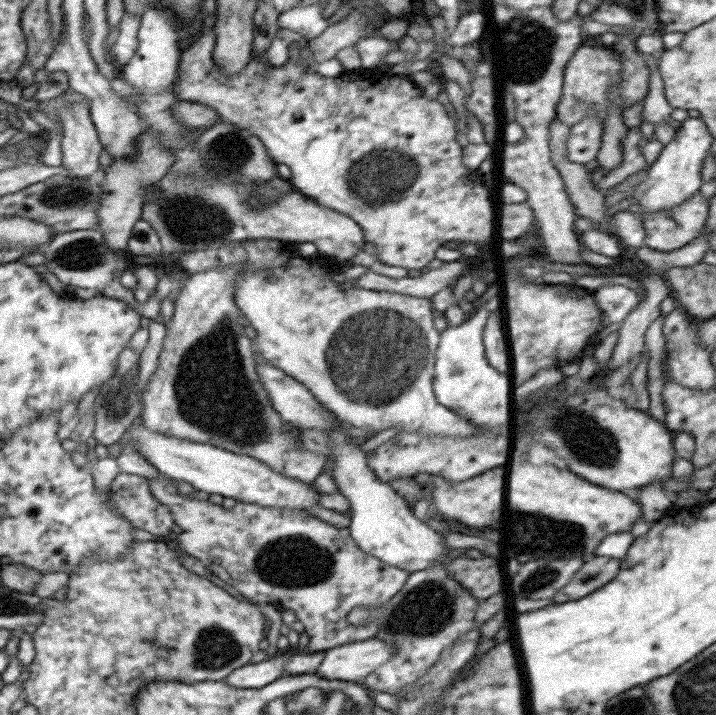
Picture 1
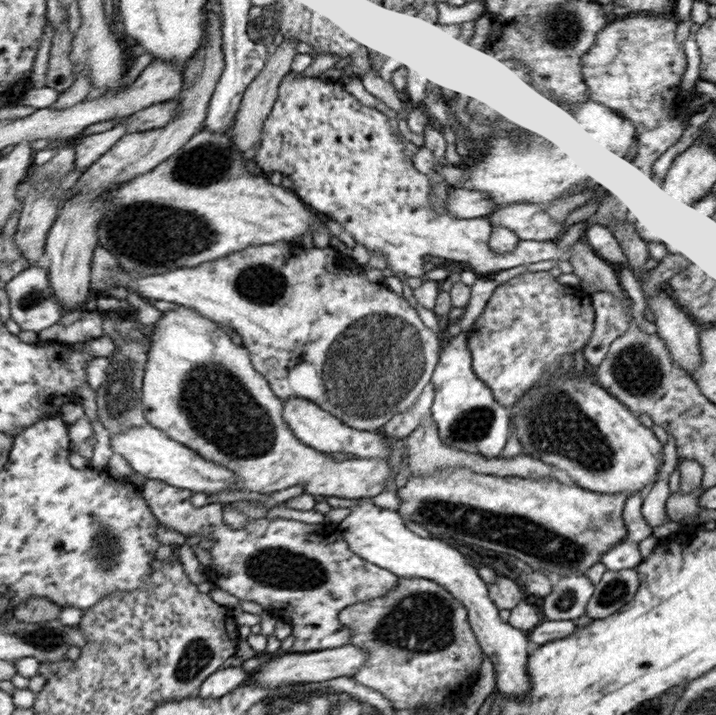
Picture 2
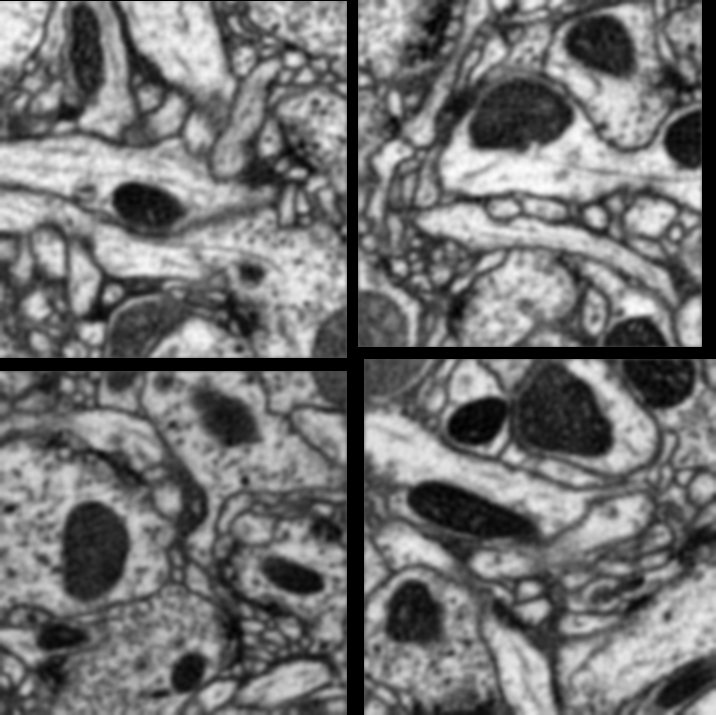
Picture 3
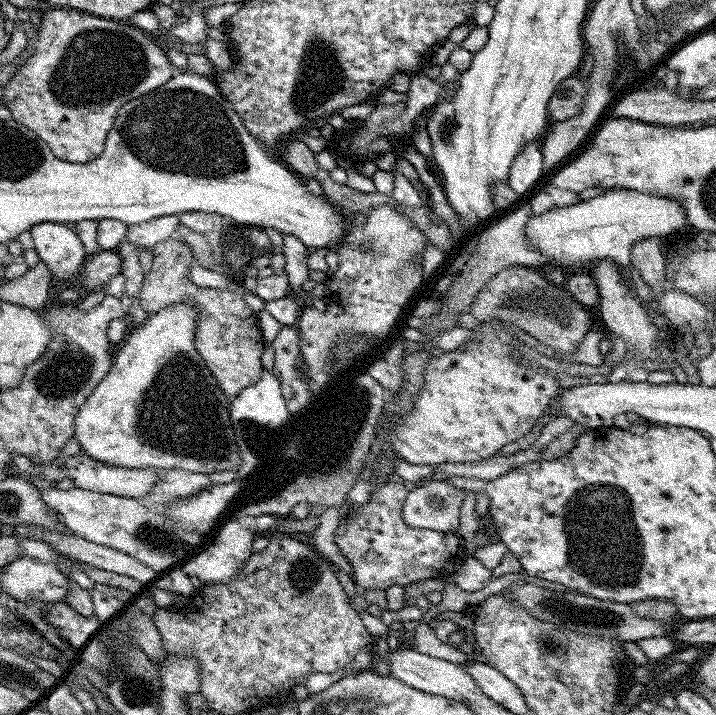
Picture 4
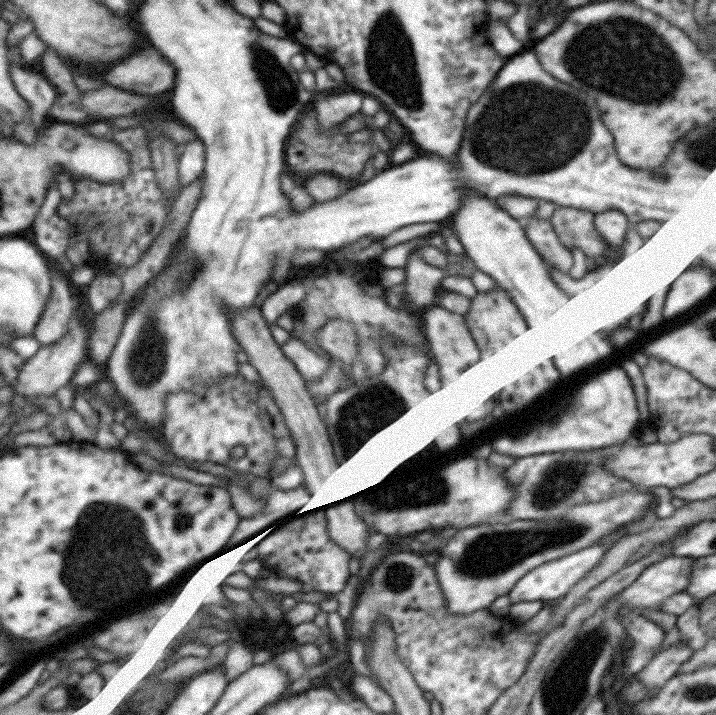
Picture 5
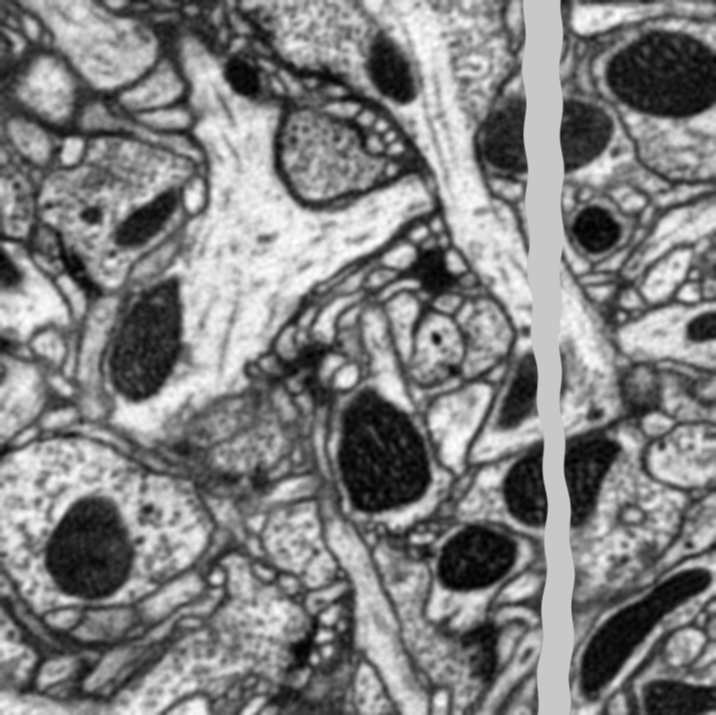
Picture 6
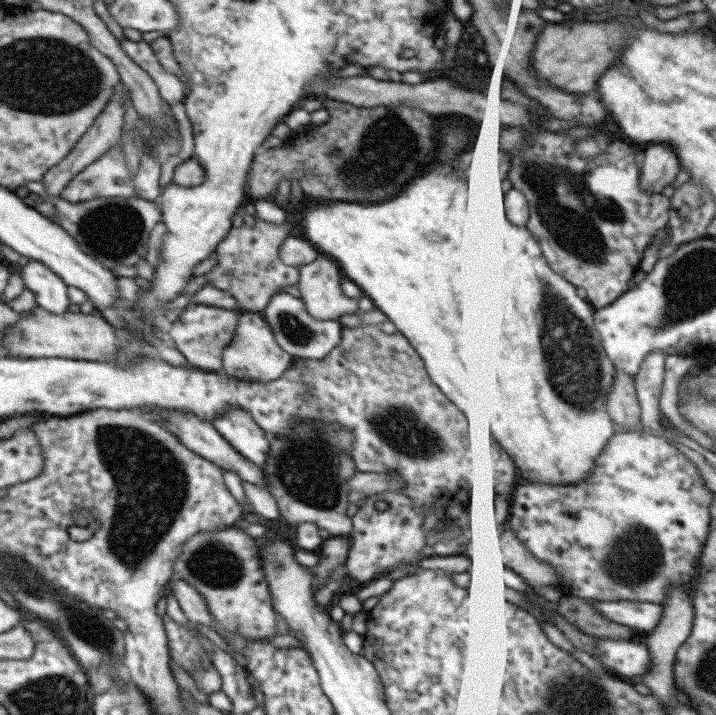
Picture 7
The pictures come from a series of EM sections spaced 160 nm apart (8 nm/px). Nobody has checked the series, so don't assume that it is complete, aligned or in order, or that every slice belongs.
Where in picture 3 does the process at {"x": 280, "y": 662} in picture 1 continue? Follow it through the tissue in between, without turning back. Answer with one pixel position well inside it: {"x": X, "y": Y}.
{"x": 219, "y": 693}

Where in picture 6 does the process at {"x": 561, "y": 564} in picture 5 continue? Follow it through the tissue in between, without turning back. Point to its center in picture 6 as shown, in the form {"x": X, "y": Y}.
{"x": 527, "y": 586}

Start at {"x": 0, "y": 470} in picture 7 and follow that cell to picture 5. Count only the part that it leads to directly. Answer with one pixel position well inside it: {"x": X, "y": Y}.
{"x": 674, "y": 465}

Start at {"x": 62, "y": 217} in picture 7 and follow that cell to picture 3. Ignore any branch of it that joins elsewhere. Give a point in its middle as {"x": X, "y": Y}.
{"x": 553, "y": 211}

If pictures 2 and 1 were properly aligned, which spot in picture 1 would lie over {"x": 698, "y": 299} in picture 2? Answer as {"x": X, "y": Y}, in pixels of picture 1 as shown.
{"x": 705, "y": 288}

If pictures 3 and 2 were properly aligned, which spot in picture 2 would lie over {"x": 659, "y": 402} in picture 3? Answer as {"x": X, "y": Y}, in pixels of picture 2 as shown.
{"x": 644, "y": 403}

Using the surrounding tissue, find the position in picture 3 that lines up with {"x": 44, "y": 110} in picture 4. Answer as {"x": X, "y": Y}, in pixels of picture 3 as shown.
{"x": 661, "y": 94}

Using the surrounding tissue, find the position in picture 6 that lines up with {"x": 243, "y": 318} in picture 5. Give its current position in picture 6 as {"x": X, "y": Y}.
{"x": 257, "y": 328}

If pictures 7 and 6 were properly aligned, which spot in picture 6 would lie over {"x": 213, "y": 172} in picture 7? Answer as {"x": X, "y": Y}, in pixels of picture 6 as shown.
{"x": 469, "y": 173}

